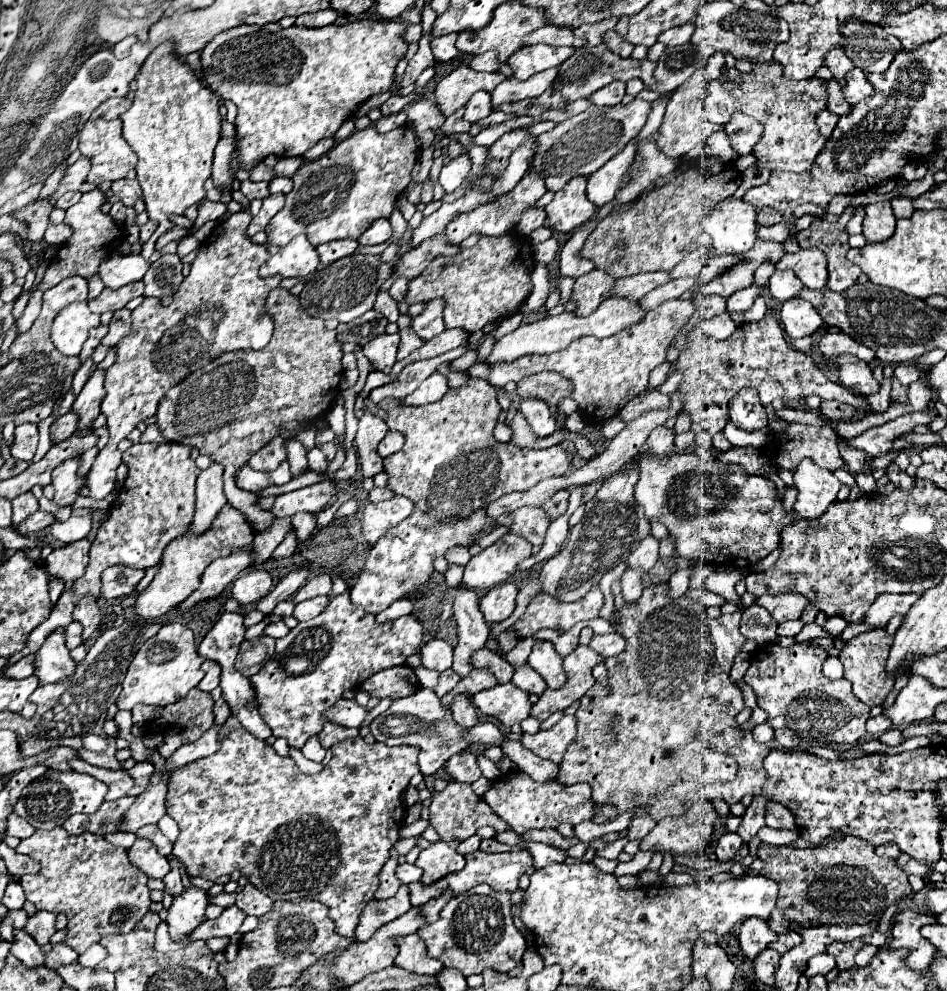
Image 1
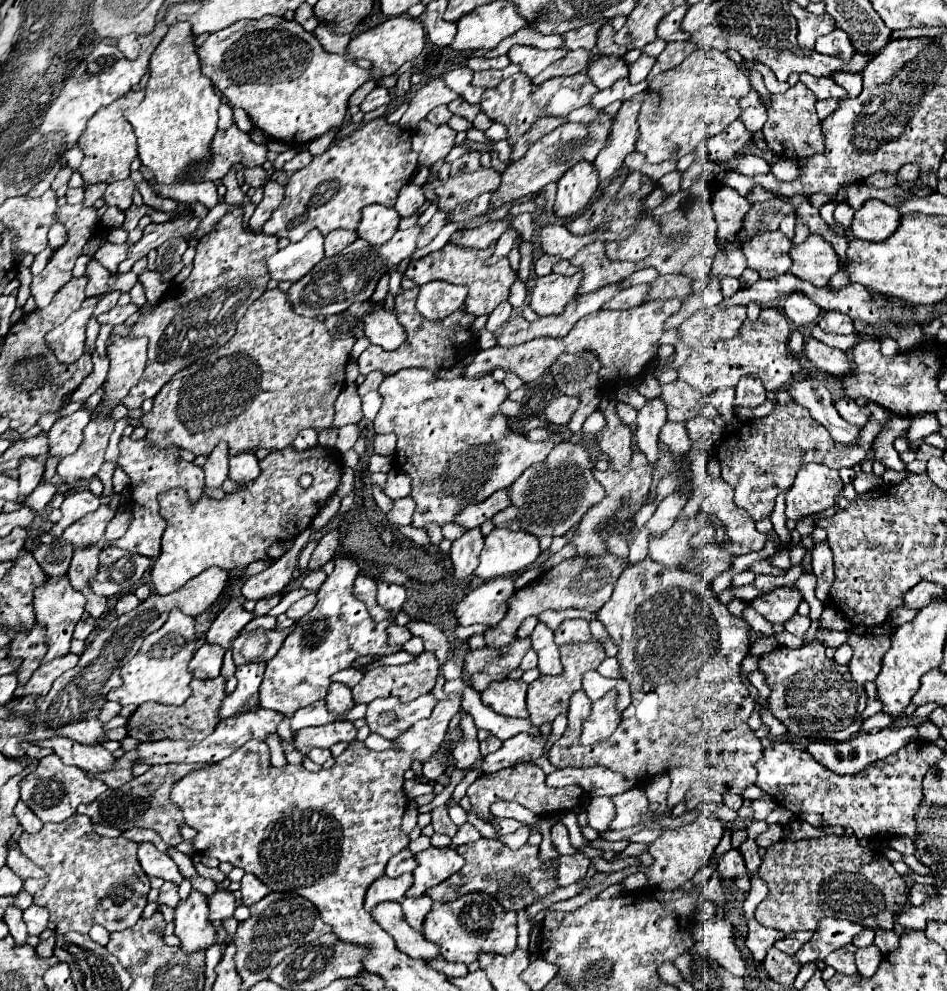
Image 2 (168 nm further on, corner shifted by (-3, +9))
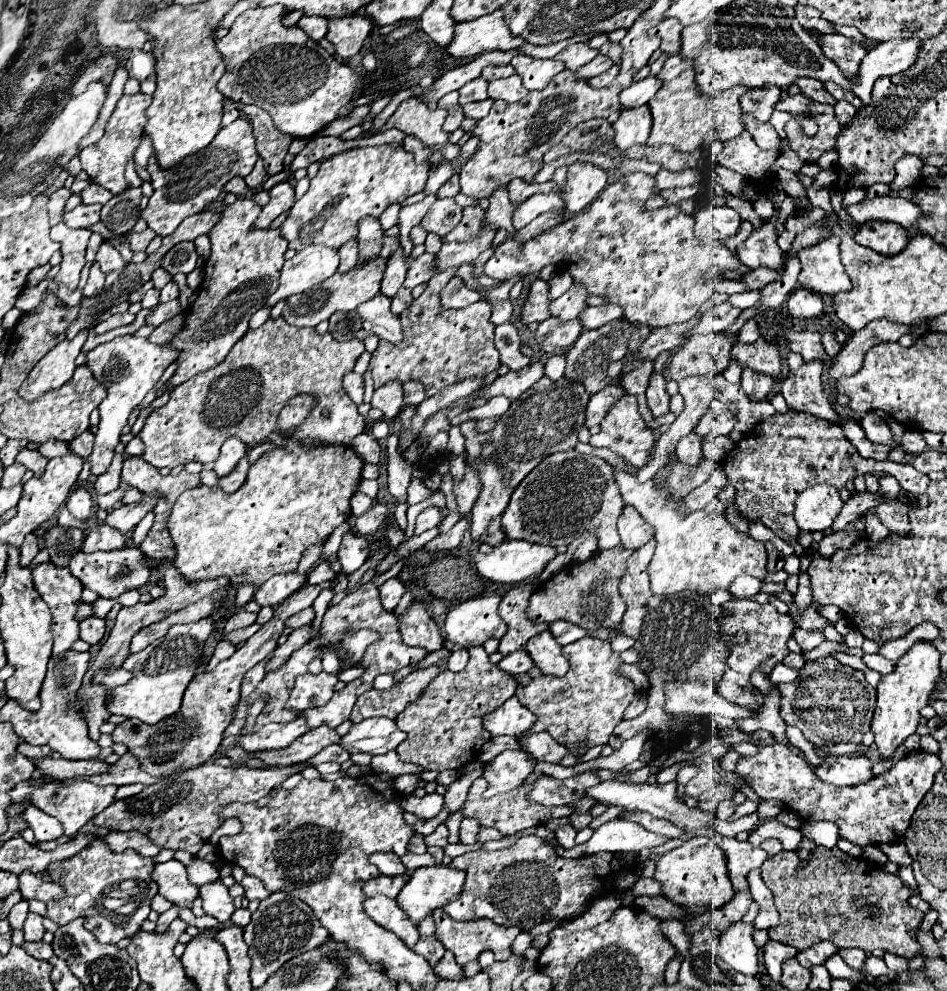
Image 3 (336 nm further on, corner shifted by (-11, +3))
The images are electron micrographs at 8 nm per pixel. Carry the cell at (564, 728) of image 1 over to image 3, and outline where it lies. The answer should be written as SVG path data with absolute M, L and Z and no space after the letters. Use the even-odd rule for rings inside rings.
M521 749L503 751L501 755L497 755L485 765L483 777L487 779L489 787L483 797L489 799L497 793L505 793L519 787L531 775L533 767L535 765L527 759L527 755Z

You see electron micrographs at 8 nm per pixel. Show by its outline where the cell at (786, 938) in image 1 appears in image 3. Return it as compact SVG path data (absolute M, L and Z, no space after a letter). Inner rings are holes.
M821 941L821 943L817 943L817 945L813 945L813 947L797 953L795 959L797 959L803 967L811 969L811 967L815 967L815 965L823 965L823 963L825 963L831 955L835 955L837 951L839 951L839 949L837 949L833 943Z

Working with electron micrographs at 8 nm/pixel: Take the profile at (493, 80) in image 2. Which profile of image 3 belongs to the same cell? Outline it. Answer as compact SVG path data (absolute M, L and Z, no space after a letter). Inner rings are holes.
M511 75L505 79L497 79L489 83L489 97L491 99L503 99L505 103L517 103L521 101L529 91L523 87L523 81L519 75Z

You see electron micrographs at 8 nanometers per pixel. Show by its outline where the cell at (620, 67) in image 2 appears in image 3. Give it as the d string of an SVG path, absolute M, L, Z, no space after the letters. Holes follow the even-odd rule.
M613 65L609 71L605 71L605 73L597 75L597 77L591 77L587 83L589 83L591 87L607 87L617 75L619 75L619 65Z

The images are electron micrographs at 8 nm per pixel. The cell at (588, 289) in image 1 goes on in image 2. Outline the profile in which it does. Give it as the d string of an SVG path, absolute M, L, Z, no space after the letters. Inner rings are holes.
M579 271L571 277L557 275L557 273L539 277L531 291L531 301L529 301L531 309L541 317L561 315L565 311L565 307L577 297L581 279L583 279L583 271Z

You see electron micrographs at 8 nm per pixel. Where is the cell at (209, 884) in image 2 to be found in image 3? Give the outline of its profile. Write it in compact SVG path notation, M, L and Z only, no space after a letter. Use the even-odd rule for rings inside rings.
M193 857L191 865L187 865L187 877L189 877L189 881L193 885L201 887L205 883L217 881L219 879L219 871L217 871L217 867L213 863L207 863L207 861L199 859L199 857Z

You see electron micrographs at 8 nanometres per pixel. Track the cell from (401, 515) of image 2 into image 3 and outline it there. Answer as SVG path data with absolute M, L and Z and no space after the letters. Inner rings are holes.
M433 505L433 507L423 509L423 511L419 513L419 517L417 517L417 523L415 523L415 535L421 535L423 531L441 525L443 519L445 519L445 515L443 515L443 511L441 511L439 507Z

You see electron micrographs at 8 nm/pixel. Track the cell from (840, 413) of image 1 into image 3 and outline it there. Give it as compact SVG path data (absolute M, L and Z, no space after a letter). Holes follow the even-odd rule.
M869 411L863 419L861 419L861 427L865 429L865 435L869 441L873 443L881 443L881 445L887 445L891 449L897 449L899 443L893 439L893 433L887 425L887 421L883 417L879 417L877 413Z

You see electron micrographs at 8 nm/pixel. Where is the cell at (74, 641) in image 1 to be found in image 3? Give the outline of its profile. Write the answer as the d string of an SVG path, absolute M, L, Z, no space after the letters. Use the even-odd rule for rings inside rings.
M91 617L79 623L79 637L83 641L87 641L89 645L95 645L103 639L105 635L105 621L99 617Z

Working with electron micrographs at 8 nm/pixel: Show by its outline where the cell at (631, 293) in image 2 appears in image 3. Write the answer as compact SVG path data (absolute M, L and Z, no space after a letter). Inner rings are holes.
M599 305L599 307L585 307L581 313L579 313L579 321L583 327L587 329L597 329L613 319L619 319L623 317L621 315L621 307L613 307L613 305Z

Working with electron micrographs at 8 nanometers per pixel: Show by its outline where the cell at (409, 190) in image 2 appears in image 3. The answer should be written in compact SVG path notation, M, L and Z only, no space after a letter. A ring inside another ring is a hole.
M393 205L393 207L389 207L389 209L379 217L379 225L385 227L385 229L391 229L393 225L397 225L399 209L401 209L401 205Z

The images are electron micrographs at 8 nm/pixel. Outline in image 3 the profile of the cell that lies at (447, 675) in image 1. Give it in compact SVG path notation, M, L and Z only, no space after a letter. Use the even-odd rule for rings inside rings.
M455 649L455 651L449 655L449 659L447 659L447 669L451 669L451 671L461 671L461 669L467 665L467 659L469 659L467 649Z

